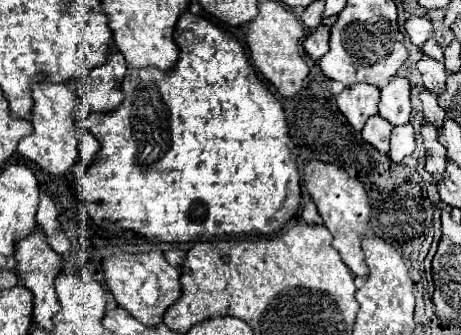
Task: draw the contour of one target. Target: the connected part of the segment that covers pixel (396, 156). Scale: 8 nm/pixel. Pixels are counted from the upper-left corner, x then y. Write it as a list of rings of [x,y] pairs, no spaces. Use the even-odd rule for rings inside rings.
[[[412,124],[392,128],[392,148],[390,148],[388,156],[392,158],[394,164],[400,164],[406,156],[410,156],[414,152],[414,148],[416,148],[416,142],[414,142]]]

